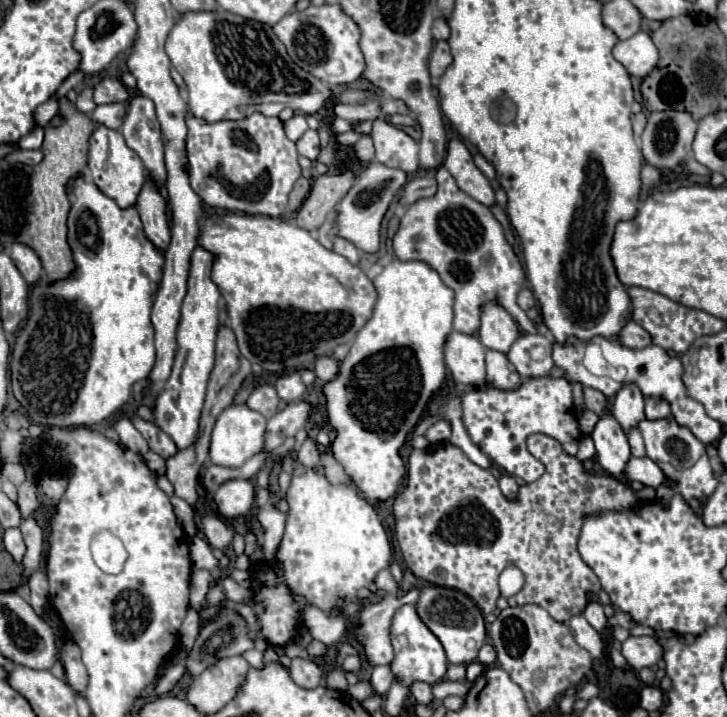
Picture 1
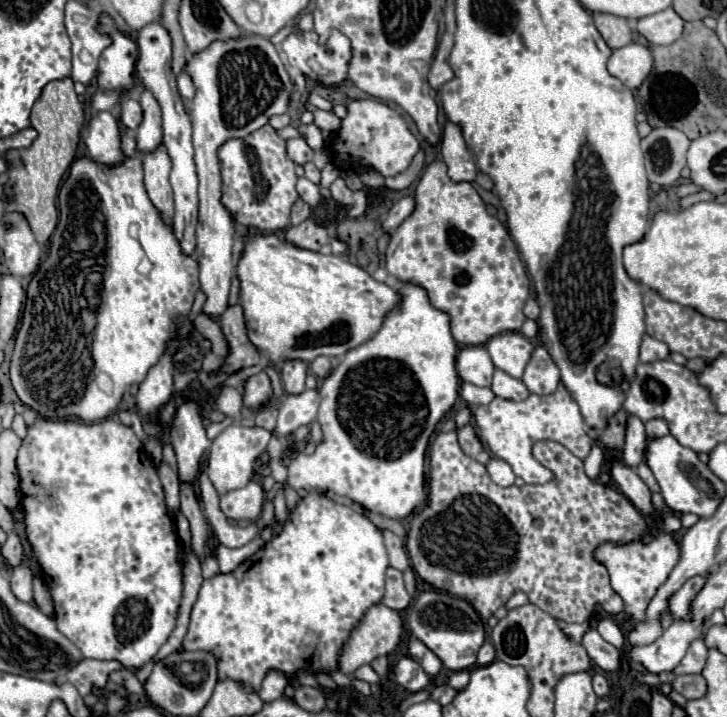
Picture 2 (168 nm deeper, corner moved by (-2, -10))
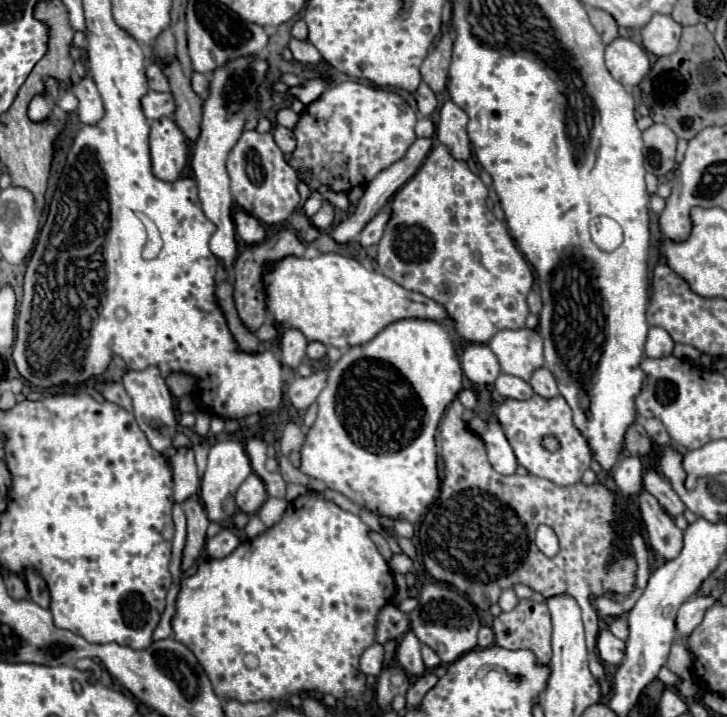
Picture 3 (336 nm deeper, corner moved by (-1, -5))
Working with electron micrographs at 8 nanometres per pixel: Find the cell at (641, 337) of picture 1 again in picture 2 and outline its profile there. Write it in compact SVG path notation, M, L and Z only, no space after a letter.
M645 336L641 344L641 362L655 362L655 360L667 360L669 358L669 348L665 342Z

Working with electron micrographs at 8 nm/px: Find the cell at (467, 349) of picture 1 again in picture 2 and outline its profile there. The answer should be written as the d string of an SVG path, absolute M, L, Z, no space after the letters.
M465 346L457 356L457 372L463 382L475 386L491 386L495 366L485 346Z

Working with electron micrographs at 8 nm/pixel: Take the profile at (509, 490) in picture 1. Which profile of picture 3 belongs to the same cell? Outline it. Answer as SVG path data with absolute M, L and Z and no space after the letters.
M488 421L488 429L482 441L486 445L488 461L494 467L494 471L498 471L500 475L514 475L518 463L502 427L496 421Z

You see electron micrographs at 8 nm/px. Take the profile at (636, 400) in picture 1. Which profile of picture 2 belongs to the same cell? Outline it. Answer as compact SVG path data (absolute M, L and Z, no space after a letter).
M629 416L627 438L625 438L625 446L623 446L623 464L637 468L643 462L645 446L647 446L647 434L645 434L643 422L637 416Z

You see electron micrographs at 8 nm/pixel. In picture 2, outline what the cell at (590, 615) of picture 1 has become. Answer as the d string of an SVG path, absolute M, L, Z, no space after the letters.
M603 618L597 622L597 632L607 640L611 642L613 646L617 648L623 648L625 646L625 636L623 636L623 630L609 618Z

